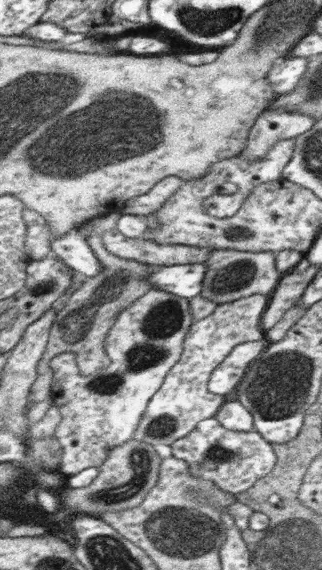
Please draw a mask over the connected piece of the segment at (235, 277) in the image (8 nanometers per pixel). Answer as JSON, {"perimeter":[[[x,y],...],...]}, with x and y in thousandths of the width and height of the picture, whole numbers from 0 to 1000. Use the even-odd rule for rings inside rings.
{"perimeter":[[[674,439],[655,442],[643,449],[643,456],[630,460],[637,467],[637,481],[624,491],[624,512],[618,523],[649,526],[655,533],[680,537],[680,533],[711,533],[724,526],[748,526],[748,523],[773,523],[773,519],[835,519],[860,495],[873,491],[873,484],[860,481],[854,467],[848,467],[854,449],[835,442],[804,442],[804,446],[780,446],[780,442],[724,442],[724,439]]]}

